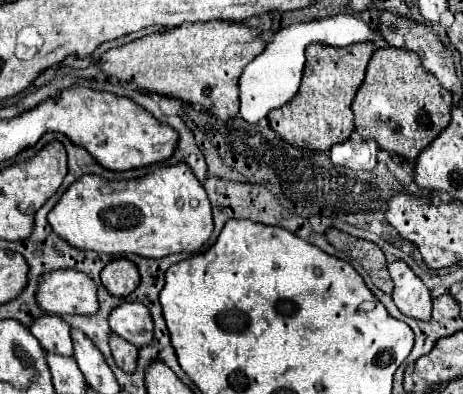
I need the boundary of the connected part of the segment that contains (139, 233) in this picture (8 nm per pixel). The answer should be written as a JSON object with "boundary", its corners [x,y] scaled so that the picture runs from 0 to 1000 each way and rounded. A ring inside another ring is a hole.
{"boundary":[[[402,411],[376,421],[346,421],[333,437],[320,437],[289,457],[229,457],[220,447],[181,442],[173,447],[125,508],[125,518],[104,538],[104,563],[130,604],[168,635],[203,635],[238,650],[298,645],[311,655],[354,655],[367,645],[428,640],[449,604],[458,599],[458,523],[449,492],[415,426]]]}

